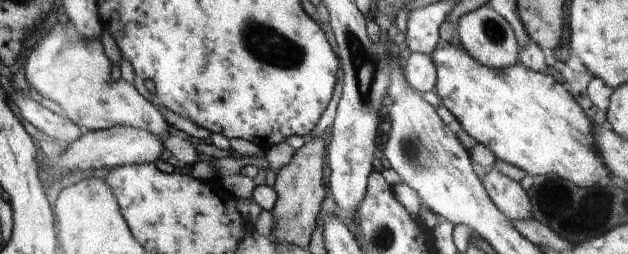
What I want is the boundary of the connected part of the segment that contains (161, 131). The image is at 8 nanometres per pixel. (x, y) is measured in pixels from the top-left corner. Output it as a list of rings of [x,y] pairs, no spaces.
[[[68,21],[64,27],[56,23],[50,31],[43,32],[31,46],[24,63],[24,77],[26,87],[32,87],[34,92],[42,95],[46,99],[51,99],[58,103],[72,123],[76,123],[84,131],[100,131],[114,126],[132,126],[144,131],[150,131],[158,135],[161,140],[169,136],[168,123],[164,115],[151,101],[146,101],[134,84],[127,83],[123,78],[112,79],[112,64],[106,57],[104,47],[99,39],[84,39],[76,27]]]

